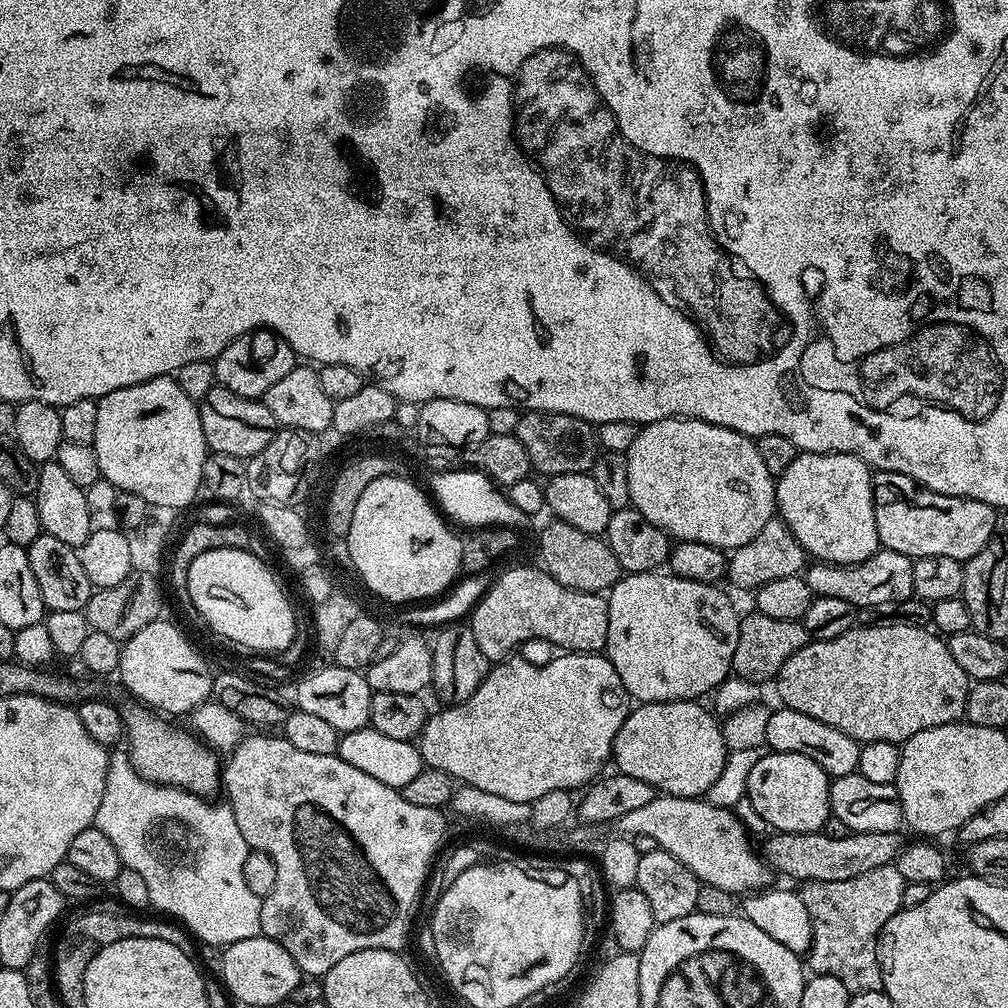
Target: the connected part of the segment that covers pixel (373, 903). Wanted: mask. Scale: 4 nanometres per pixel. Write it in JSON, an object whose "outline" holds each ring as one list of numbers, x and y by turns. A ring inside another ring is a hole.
{"outline":[[280,734,245,735,244,739,227,753,226,763,222,768,222,792,225,792,226,802,232,808,234,822,238,822,238,830,242,830,242,838,246,838,249,849,254,852,265,852,274,858,274,866,278,874,274,877,274,890,260,902,260,930,269,936,294,962,300,967,301,973,308,978,322,978,330,970,330,966,342,962,346,954,354,954,358,950,390,950,400,952,408,940,408,931,412,928,412,919,416,916,417,906,421,903,422,893,428,883,429,873,434,867,432,859,444,840,444,815,439,808,430,806,414,806,414,802,406,802,403,791,382,786,378,778,370,778,370,774,362,774,355,766,350,766,338,754,305,754,290,746]]}

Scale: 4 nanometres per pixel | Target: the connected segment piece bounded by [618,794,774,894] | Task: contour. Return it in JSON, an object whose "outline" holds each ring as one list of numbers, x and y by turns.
{"outline":[[658,794,648,805,638,810,630,810,630,814,622,814,618,821,619,830,625,837,634,837,638,834,647,834,654,838,657,848,666,850,686,866,698,877,701,884,718,886,722,890,733,894,747,894,761,891,773,883,773,869,769,868,762,859,761,853,752,845,744,824,735,816,732,808,719,808,712,805,706,798,693,798,691,796,669,796]]}

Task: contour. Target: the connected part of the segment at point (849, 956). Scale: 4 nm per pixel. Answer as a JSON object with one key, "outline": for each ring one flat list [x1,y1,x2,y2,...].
{"outline":[[895,863,858,874,858,878,842,878,842,882,807,881,799,889,812,927,812,945,806,954,807,967,817,976,838,978,850,994,881,991,884,983,876,946,880,942,882,926,886,926,902,907,904,886]]}

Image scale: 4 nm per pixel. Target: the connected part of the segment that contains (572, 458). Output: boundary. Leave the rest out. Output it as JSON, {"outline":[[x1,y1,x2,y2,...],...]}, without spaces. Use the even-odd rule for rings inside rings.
{"outline":[[525,411,518,422,516,431,518,442,526,446,530,454,530,462,538,473,545,472,551,478,558,474,591,473,596,465,598,455,598,432,593,425,587,424,582,418,574,418,570,414,557,412]]}

